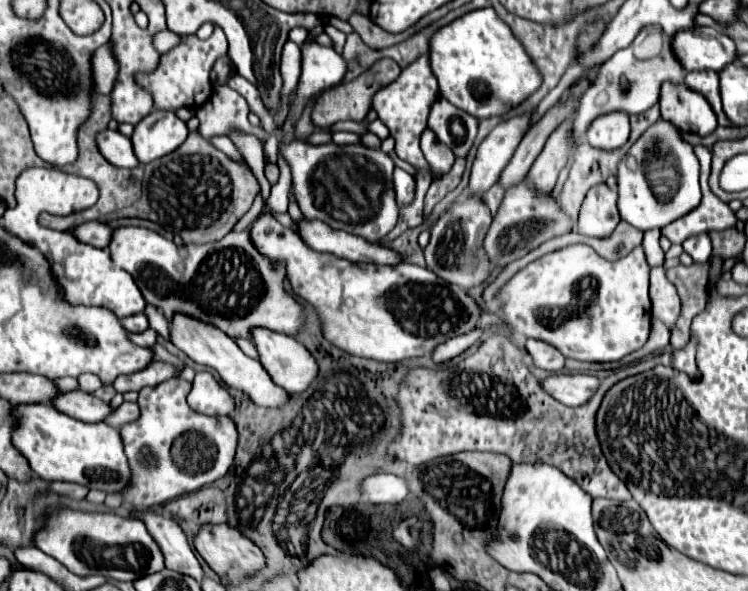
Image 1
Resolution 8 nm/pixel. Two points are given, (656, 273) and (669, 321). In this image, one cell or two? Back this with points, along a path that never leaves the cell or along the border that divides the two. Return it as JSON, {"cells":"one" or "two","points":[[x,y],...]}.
{"cells":"one","points":[[665,297]]}

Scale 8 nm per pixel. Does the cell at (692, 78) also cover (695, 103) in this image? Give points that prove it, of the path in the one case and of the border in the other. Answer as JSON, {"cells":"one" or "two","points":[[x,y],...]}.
{"cells":"two","points":[[684,83],[687,88],[695,90],[695,92],[702,94],[707,99],[711,108],[715,111],[718,125]]}

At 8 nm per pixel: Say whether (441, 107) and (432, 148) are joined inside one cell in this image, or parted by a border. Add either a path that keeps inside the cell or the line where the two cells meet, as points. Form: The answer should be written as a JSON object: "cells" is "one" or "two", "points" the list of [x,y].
{"cells":"two","points":[[428,127],[436,134],[436,137],[445,146],[448,146],[453,151],[453,154],[456,156],[456,158]]}

